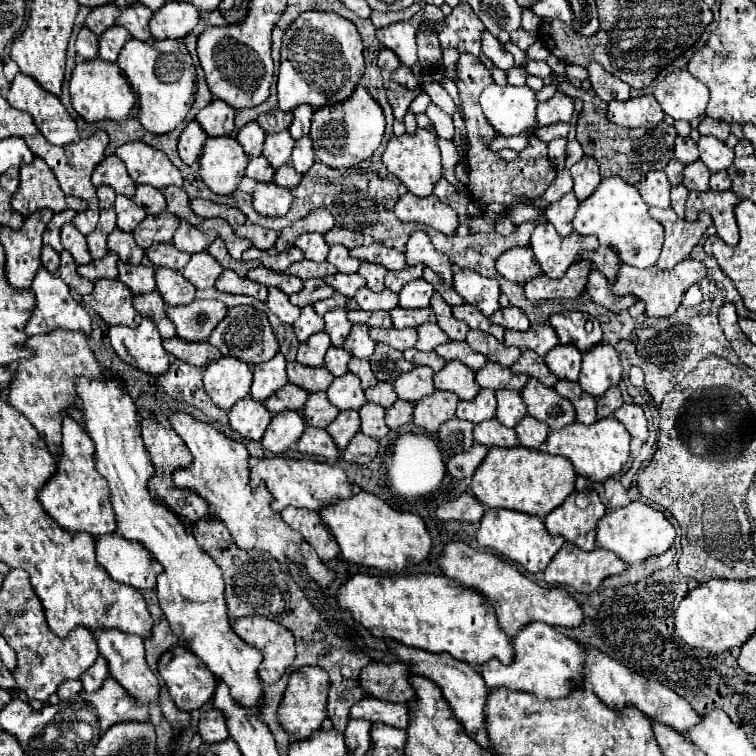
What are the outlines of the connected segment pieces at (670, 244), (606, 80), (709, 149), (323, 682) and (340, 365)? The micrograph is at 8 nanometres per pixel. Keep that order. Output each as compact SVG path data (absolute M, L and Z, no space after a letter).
M651 207L649 209L651 217L657 219L663 229L665 229L665 243L661 249L661 255L657 259L657 267L667 271L673 269L679 261L687 259L691 249L699 243L699 239L705 235L707 227L713 225L713 219L703 213L697 221L685 221L679 219L673 209L659 209L659 207Z
M593 63L587 67L589 71L589 81L593 85L593 91L603 99L603 101L627 101L631 97L631 87L623 81L617 81L617 77L613 77L611 73L605 73L605 69L601 69L601 65Z
M701 137L697 145L699 145L701 161L707 165L707 169L711 169L711 173L725 171L731 167L733 151L725 143L721 143L713 137Z
M301 667L291 673L289 685L285 691L285 697L281 701L281 709L277 711L277 717L281 721L281 727L287 731L287 735L293 741L309 739L313 731L321 729L323 719L327 717L325 707L327 707L327 691L329 691L329 675L321 667Z
M331 347L325 355L325 367L335 375L341 377L347 373L347 363L349 363L351 355L343 349L343 347Z

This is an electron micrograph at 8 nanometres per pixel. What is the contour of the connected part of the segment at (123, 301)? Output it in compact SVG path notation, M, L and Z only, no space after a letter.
M99 279L95 289L83 297L83 301L107 323L107 325L127 325L137 327L141 315L133 309L133 295L117 279Z

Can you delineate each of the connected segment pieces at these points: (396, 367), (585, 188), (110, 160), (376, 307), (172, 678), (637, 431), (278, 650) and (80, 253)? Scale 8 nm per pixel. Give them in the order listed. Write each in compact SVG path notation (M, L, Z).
M375 345L375 353L369 357L371 369L377 377L377 381L393 383L401 373L411 371L415 365L403 359L403 353L397 349L389 349L389 345Z
M583 157L579 163L575 163L571 167L571 175L573 175L573 191L577 195L577 201L585 201L599 185L601 177L599 177L599 169L597 169L597 161L593 161L591 157Z
M109 155L97 165L91 181L95 187L107 185L115 193L121 193L125 197L133 197L133 193L135 193L135 183L133 183L133 179L129 179L127 169L117 155Z
M363 287L357 291L355 301L363 311L391 311L397 307L399 297L389 289L383 289L381 293L373 293L367 287Z
M181 645L169 649L169 653L161 655L159 675L163 677L163 681L169 689L169 695L173 697L175 705L181 711L195 711L195 709L203 707L207 701L213 699L215 689L217 689L217 679L213 677L213 673L209 673L209 669L205 669L205 665L201 665L201 659L197 655L193 655L189 649L185 649Z
M623 403L617 409L617 413L613 413L613 417L625 425L625 429L629 431L631 437L639 437L641 441L647 441L647 421L645 421L643 409L639 405Z
M241 617L233 623L235 633L263 653L259 677L263 683L277 683L295 659L295 639L291 631L265 617Z
M71 223L63 225L63 229L61 229L61 243L73 255L73 259L75 259L77 265L85 265L85 263L91 261L85 237Z

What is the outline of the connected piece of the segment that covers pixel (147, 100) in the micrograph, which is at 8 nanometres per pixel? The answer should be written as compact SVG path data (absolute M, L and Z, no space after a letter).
M113 25L99 37L99 57L107 63L117 61L119 69L137 93L137 117L145 129L157 135L165 135L185 119L195 101L195 67L183 41L137 41L129 39L125 29Z

